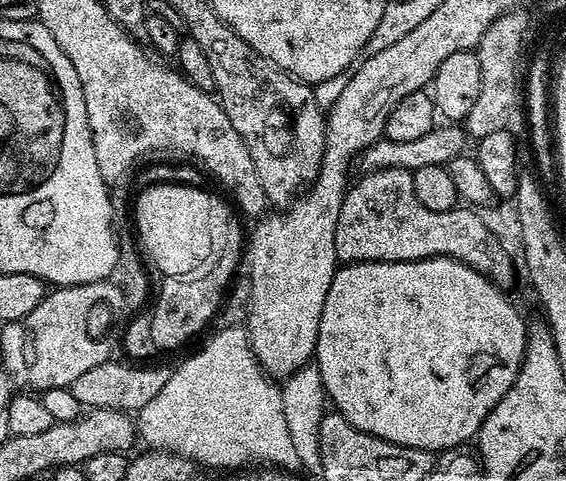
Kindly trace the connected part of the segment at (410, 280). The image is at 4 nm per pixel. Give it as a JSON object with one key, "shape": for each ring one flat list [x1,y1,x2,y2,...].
{"shape":[[429,257,423,261,355,261,335,268,334,278,328,287,328,299,324,299,324,311,320,315,320,331,313,355,329,404,344,419,348,419,352,427,388,443,431,451,465,446,462,444,477,434,492,407,496,407,496,403,504,399,508,387,512,387,522,366,522,357,526,354,528,321,518,314,517,307,502,293,505,292,483,273,478,273,463,261,453,261,450,257]]}

